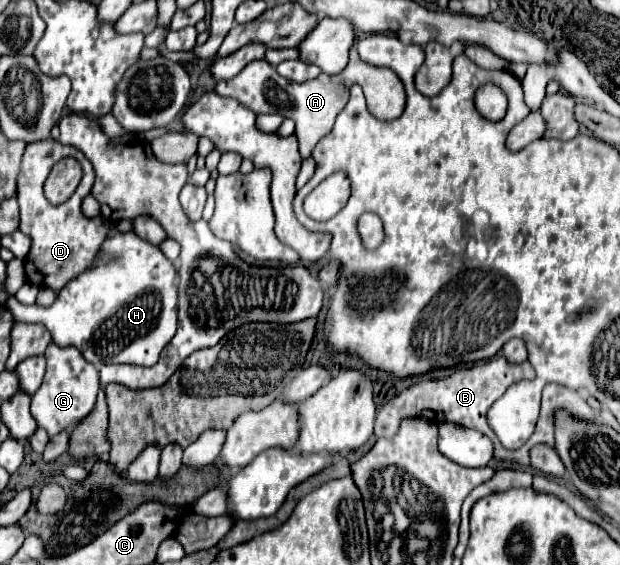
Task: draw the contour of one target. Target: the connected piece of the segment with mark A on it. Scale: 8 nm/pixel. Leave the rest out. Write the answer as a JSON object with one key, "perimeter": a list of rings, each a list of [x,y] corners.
{"perimeter":[[[357,47],[351,49],[349,65],[339,75],[321,73],[313,81],[293,83],[293,81],[287,81],[285,77],[281,77],[277,73],[277,69],[271,63],[267,63],[265,59],[255,59],[239,75],[225,81],[223,87],[215,87],[215,91],[221,97],[237,99],[241,105],[249,107],[257,115],[259,113],[277,113],[277,115],[283,115],[287,119],[293,119],[295,121],[295,135],[299,141],[299,153],[303,159],[307,159],[311,155],[313,147],[333,129],[335,117],[339,115],[339,111],[347,103],[349,87],[353,83],[363,83],[363,77],[389,77],[389,109],[385,107],[383,93],[381,93],[381,121],[393,121],[393,119],[401,117],[401,113],[405,109],[405,87],[403,87],[401,79],[391,69],[373,67],[369,63],[363,63],[357,55]]]}

